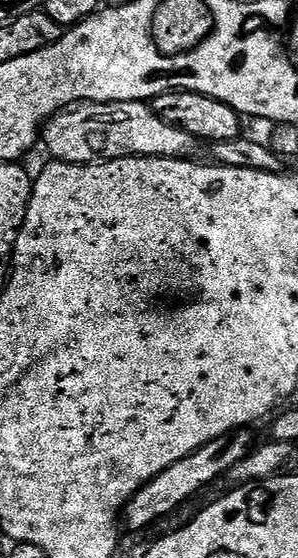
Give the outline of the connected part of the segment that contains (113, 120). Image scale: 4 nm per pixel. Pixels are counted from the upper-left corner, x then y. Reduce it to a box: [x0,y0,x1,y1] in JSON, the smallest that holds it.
[41,101,201,165]

